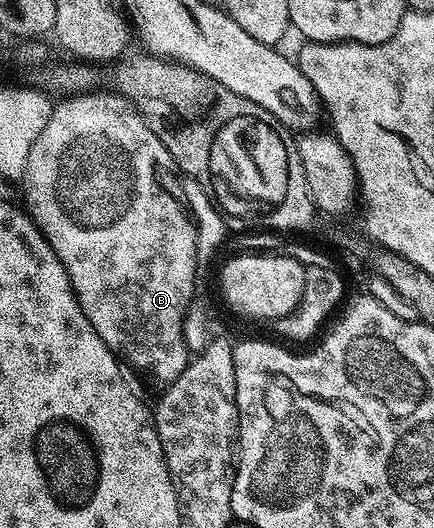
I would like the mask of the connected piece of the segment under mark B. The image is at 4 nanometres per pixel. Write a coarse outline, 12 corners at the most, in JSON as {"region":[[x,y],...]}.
{"region":[[116,91],[65,97],[22,205],[121,362],[178,379],[196,226]]}

